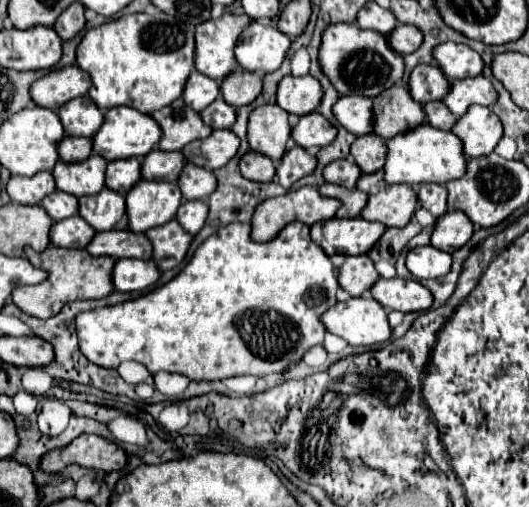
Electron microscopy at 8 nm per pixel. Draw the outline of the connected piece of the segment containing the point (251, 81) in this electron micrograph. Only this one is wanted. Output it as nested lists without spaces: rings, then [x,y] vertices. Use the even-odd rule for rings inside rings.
[[[242,69],[232,71],[220,83],[220,93],[224,101],[236,109],[252,103],[258,97],[258,91],[262,91],[262,77],[250,71],[242,71]]]

